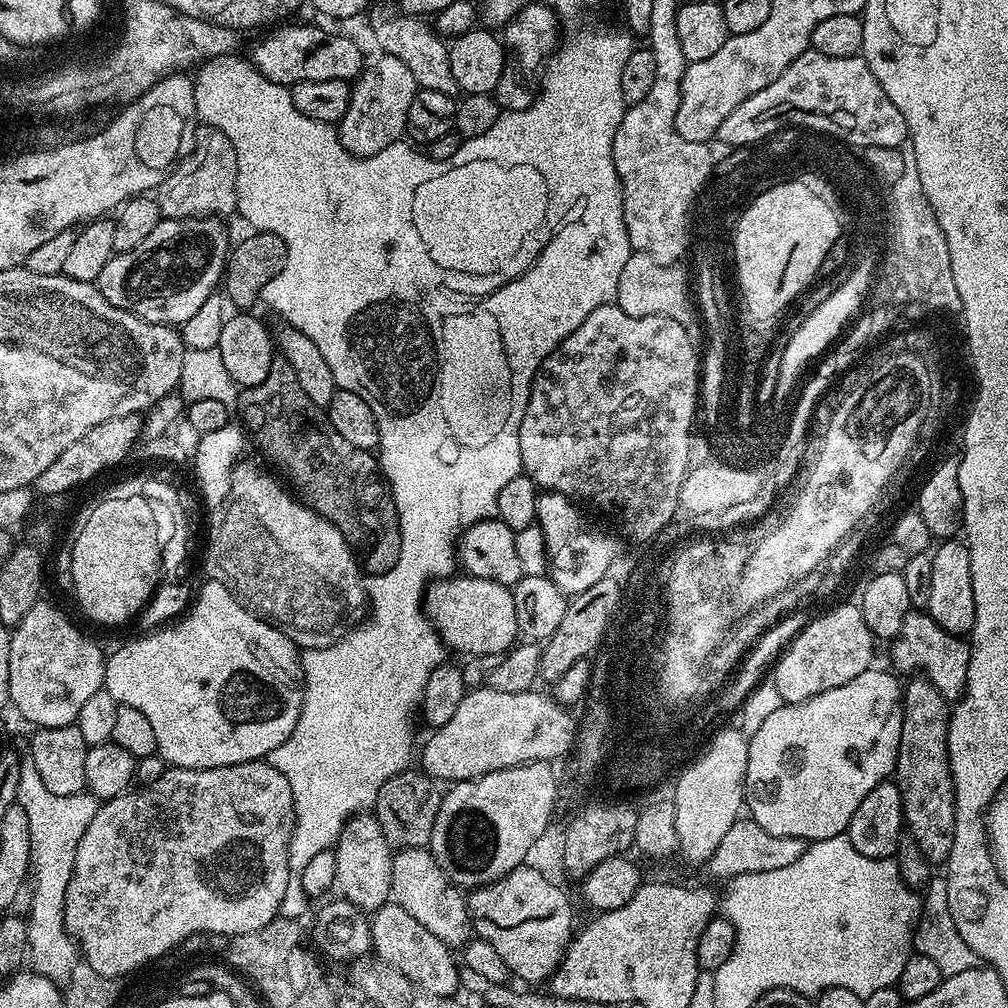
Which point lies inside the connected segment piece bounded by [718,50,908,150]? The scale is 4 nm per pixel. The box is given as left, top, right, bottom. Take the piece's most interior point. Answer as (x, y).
(840, 94)

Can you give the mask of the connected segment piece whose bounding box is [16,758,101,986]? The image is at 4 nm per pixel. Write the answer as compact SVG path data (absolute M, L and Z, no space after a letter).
M30 758L21 759L18 774L18 790L16 803L26 810L26 818L30 818L30 846L32 847L32 867L30 872L30 892L32 888L32 909L26 912L28 921L28 956L31 971L55 980L57 985L67 986L71 982L71 969L78 961L76 941L64 929L64 899L66 886L74 870L74 854L78 850L78 842L82 842L82 834L86 834L86 826L90 826L90 818L98 814L101 801L91 794L79 796L59 796L50 794L46 786L42 786L42 777L34 770L34 762Z

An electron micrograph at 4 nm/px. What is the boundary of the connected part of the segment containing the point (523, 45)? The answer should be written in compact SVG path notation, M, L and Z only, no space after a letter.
M530 2L520 9L502 28L502 43L506 49L502 78L494 93L496 105L504 112L526 110L535 102L540 86L540 75L549 56L558 44L558 17L543 2Z

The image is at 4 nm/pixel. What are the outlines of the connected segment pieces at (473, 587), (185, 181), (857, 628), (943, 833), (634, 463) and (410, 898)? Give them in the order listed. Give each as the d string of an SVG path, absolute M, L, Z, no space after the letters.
M453 574L435 581L426 596L426 615L445 645L451 651L452 648L456 652L464 651L465 657L482 654L503 656L520 636L511 587L486 578Z
M200 126L197 127L191 147L192 153L189 156L187 153L160 183L159 188L155 189L154 199L160 208L161 217L170 220L195 216L228 218L228 215L236 212L238 178L238 158L230 138L226 138L222 130Z
M842 602L841 610L832 616L817 615L817 620L809 624L807 621L801 627L771 669L770 681L783 703L801 704L826 690L834 690L834 686L850 682L850 678L858 678L858 674L873 667L872 644L874 637L860 607Z
M912 678L902 688L902 738L896 759L894 783L902 794L907 835L933 866L943 865L954 846L956 795L948 761L949 701L931 680Z
M615 302L606 306L598 306L574 334L567 336L563 342L555 348L542 362L542 366L532 379L532 389L528 395L526 410L522 414L522 426L518 434L518 446L520 447L520 466L523 475L529 476L536 483L537 489L546 492L557 492L567 496L573 502L579 502L586 506L590 501L603 504L612 512L619 512L624 526L632 536L648 536L653 529L660 528L660 524L667 520L676 501L676 489L679 487L680 476L683 475L684 463L687 456L692 453L692 444L682 444L682 432L686 432L684 426L680 426L680 410L698 410L698 408L686 408L690 406L690 400L698 400L698 389L701 387L701 365L698 363L697 345L691 339L688 331L678 322L674 322L665 316L631 316L623 312Z
M401 848L392 857L390 866L391 903L402 906L406 914L427 924L430 934L446 947L463 949L473 939L472 919L468 913L465 893L444 873L428 848Z

